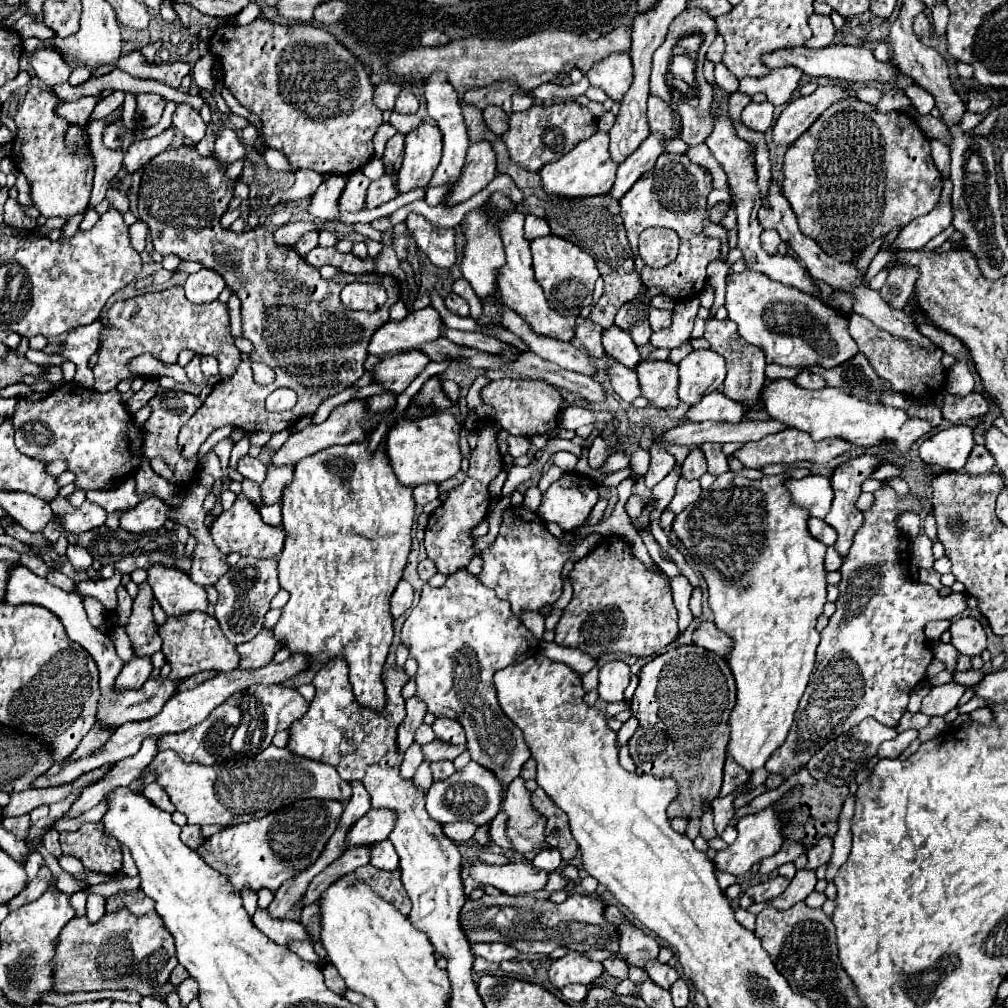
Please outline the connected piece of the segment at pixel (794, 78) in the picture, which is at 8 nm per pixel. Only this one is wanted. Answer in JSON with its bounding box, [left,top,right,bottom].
[737,67,803,105]

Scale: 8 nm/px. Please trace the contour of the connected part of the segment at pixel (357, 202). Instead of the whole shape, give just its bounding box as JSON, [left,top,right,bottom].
[339,171,369,211]

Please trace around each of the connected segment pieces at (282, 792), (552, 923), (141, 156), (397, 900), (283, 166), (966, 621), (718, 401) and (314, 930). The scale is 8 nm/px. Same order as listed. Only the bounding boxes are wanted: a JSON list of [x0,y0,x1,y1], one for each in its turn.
[[129,745,351,825],[461,895,619,955],[123,127,175,173],[357,867,411,915],[263,149,289,171],[949,617,987,657],[685,391,747,423],[301,899,321,941]]

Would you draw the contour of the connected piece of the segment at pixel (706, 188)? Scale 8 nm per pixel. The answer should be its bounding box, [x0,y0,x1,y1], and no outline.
[619,153,721,299]

